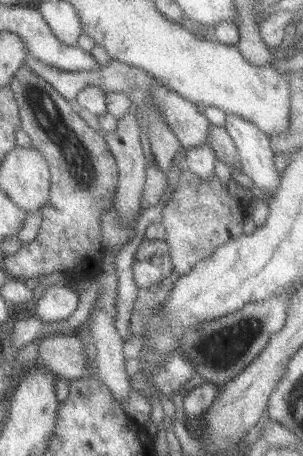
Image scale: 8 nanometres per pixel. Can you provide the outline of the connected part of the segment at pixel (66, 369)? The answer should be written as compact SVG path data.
M49 335L39 340L35 365L49 370L51 376L68 383L90 376L85 348L77 335Z

